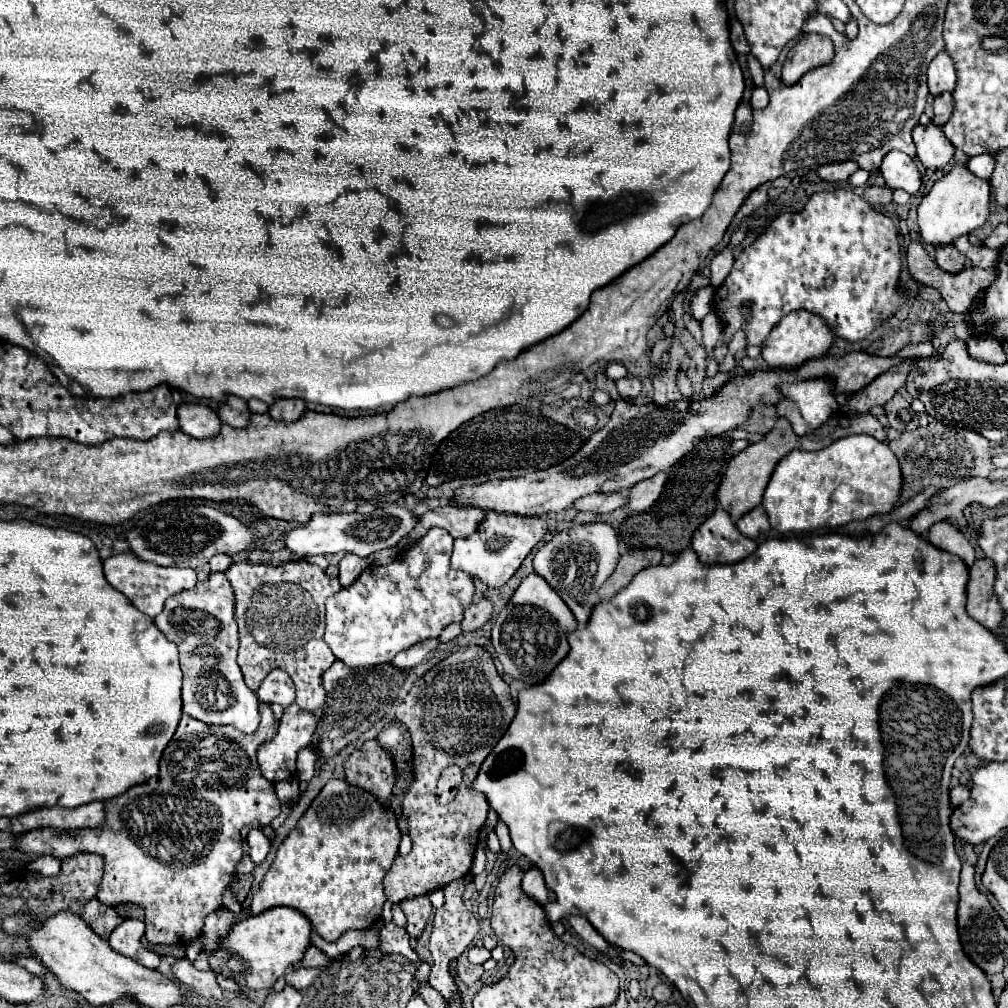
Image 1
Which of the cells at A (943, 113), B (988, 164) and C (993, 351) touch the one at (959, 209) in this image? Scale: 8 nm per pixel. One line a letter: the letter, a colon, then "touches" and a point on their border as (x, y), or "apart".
A: apart
B: touches (976, 175)
C: apart

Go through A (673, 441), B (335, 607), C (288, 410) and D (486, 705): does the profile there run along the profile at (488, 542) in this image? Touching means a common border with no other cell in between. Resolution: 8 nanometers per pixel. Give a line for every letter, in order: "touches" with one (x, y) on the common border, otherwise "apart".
A: touches (514, 514)
B: touches (458, 569)
C: apart
D: apart

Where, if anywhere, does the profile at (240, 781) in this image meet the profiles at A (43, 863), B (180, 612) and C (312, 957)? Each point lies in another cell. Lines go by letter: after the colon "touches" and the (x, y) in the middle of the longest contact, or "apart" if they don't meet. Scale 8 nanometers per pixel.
A: touches (51, 855)
B: touches (228, 724)
C: apart

